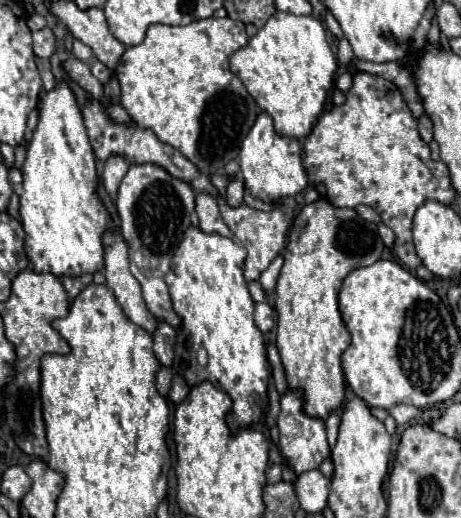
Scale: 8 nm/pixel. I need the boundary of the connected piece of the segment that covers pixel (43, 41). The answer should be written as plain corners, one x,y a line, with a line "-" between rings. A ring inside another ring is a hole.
48,27
32,33
32,39
34,39
34,43
32,43
34,45
34,53
38,57
50,59
54,55
54,51
56,51
56,37
54,37
54,33

